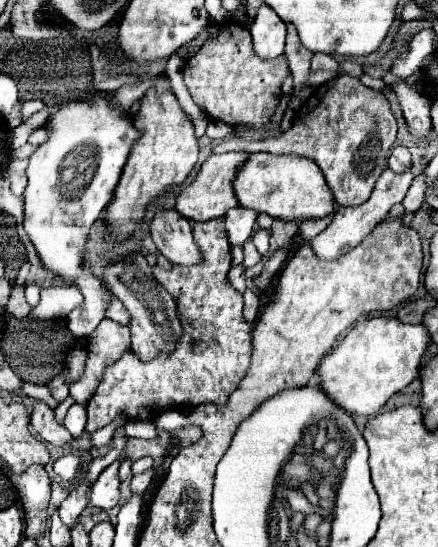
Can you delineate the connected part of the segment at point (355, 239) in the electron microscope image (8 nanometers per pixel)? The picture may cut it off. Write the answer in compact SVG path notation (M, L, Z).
M384 168L384 172L380 174L380 178L376 180L376 186L374 186L374 192L370 196L368 202L360 204L360 206L352 206L352 208L344 208L340 206L336 210L336 216L332 218L332 222L328 224L328 228L324 232L320 232L316 238L310 240L310 246L314 250L314 254L320 258L320 260L336 260L338 256L344 256L346 252L350 252L352 248L356 248L372 230L374 226L388 214L388 210L402 202L410 184L414 180L414 174L412 170L408 170L406 174L394 174L390 168Z

